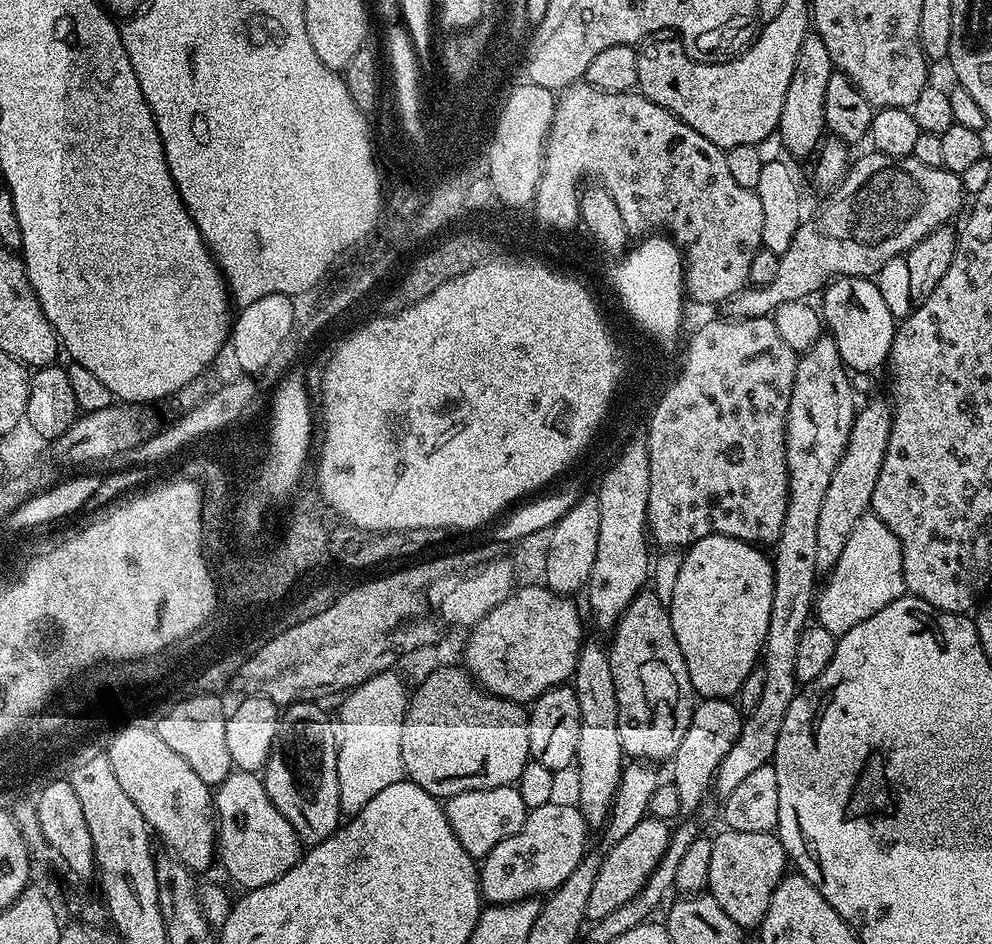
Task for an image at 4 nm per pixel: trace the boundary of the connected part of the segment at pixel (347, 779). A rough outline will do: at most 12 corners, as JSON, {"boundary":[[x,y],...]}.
{"boundary":[[394,670],[341,700],[341,813],[402,780],[408,692]]}

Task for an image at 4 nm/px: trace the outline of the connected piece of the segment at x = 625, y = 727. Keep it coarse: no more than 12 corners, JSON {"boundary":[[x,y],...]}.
{"boundary":[[626,606],[608,657],[625,757],[671,761],[698,697],[668,609]]}

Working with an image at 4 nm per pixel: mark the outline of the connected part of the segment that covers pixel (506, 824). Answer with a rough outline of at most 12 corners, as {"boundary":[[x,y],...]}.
{"boundary":[[515,786],[447,797],[462,850],[483,858],[522,830]]}

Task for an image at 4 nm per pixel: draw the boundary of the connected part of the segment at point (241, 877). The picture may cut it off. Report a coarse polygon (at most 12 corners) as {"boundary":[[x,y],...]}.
{"boundary":[[263,779],[214,792],[219,863],[241,889],[282,878],[300,837]]}

